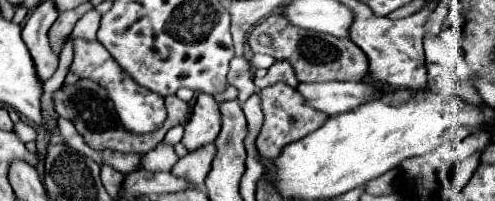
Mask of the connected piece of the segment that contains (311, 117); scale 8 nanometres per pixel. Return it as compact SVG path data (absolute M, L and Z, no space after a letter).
M282 82L260 90L260 96L262 96L262 110L264 110L264 126L256 138L256 148L258 148L260 156L264 156L264 158L272 158L272 160L278 158L286 144L292 144L296 140L312 134L330 118L328 114L308 106L304 96L296 88L282 84Z

